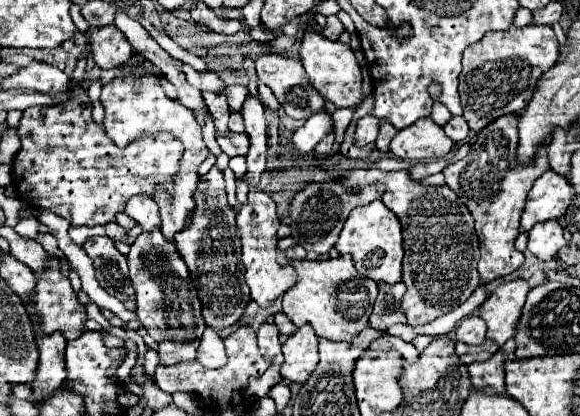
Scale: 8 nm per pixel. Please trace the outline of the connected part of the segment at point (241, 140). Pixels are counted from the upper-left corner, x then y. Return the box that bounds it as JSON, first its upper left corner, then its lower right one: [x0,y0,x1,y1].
[217,132,249,156]

